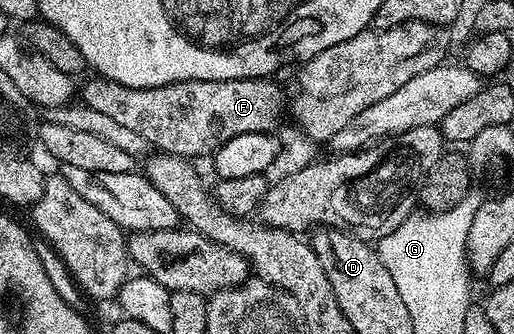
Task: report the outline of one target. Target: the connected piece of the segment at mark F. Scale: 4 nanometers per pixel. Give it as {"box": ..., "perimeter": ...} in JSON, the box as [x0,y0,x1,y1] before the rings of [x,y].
{"box":[81,76,285,160],"perimeter":[[[91,76],[87,83],[81,86],[82,105],[110,116],[121,128],[130,128],[138,132],[148,147],[165,154],[176,154],[188,160],[196,160],[202,154],[214,155],[233,136],[241,136],[245,132],[271,132],[276,128],[279,117],[285,114],[285,94],[277,83],[265,78],[238,78],[237,80],[185,80],[165,84],[157,88],[129,88],[125,84],[117,84],[108,78]]]}

